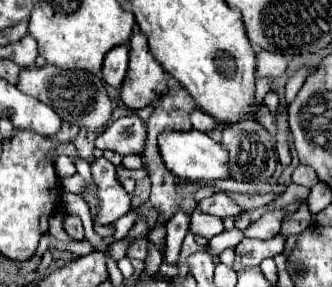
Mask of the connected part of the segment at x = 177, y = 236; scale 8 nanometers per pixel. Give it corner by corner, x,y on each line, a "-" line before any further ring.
177,211
169,223
167,223
167,237
165,237
165,257
163,261
169,265
179,263
179,251
181,251
181,241
189,231
189,215
183,211

